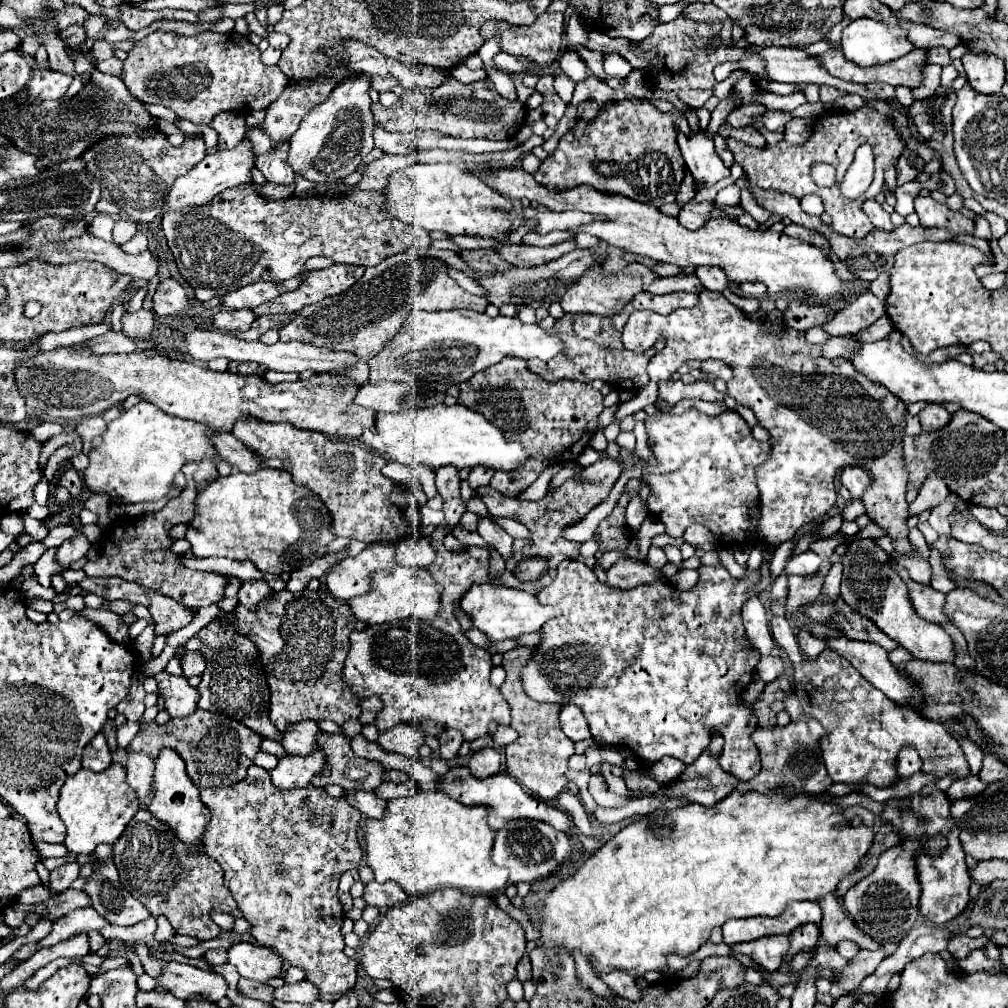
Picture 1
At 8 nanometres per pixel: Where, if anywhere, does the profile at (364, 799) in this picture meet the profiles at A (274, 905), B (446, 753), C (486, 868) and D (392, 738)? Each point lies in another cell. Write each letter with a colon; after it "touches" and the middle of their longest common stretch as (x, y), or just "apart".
A: touches (353, 807)
B: apart
C: touches (378, 818)
D: apart

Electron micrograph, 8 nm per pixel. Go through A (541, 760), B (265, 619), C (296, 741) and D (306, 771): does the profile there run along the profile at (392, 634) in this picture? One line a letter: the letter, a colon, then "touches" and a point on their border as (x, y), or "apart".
A: touches (507, 702)
B: touches (345, 661)
C: apart
D: apart

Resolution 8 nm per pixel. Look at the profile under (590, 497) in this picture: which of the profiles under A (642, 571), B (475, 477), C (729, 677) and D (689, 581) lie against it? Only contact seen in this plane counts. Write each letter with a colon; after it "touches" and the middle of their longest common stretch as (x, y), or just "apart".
A: apart
B: touches (482, 486)
C: touches (559, 563)
D: apart

